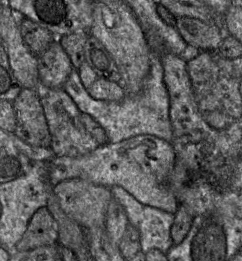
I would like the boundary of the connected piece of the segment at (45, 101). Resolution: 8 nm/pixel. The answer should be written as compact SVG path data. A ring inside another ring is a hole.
M39 81L34 90L47 120L51 135L50 149L57 157L83 156L100 146L81 123L81 111L64 87L49 88Z

